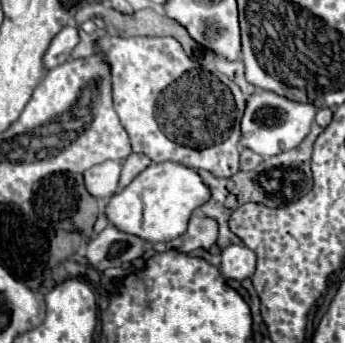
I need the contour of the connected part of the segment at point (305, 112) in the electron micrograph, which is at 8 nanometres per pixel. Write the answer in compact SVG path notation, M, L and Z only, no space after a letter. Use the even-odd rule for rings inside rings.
M256 92L248 98L248 106L242 118L242 140L240 144L254 150L262 156L282 154L286 150L296 148L310 132L316 108L312 104L292 102L288 98L280 98L272 92Z

